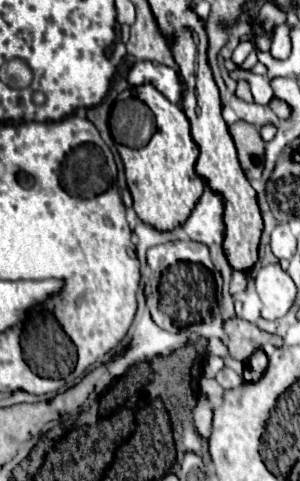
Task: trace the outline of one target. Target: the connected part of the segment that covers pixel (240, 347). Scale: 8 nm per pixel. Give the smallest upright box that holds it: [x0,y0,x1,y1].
[224,318,282,362]

